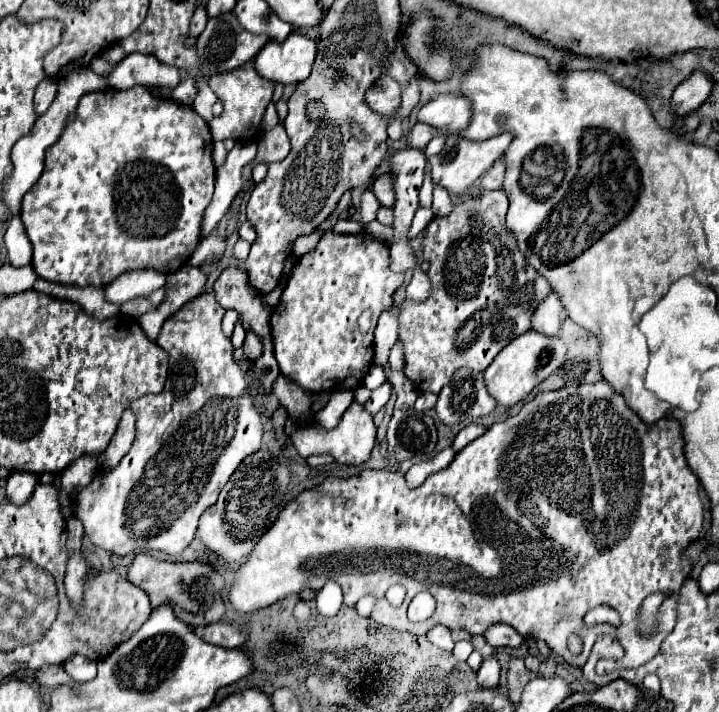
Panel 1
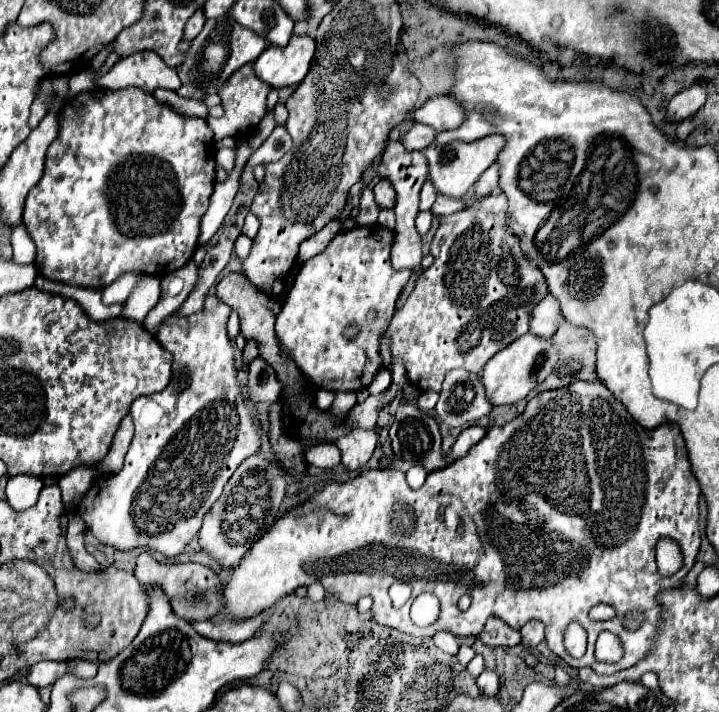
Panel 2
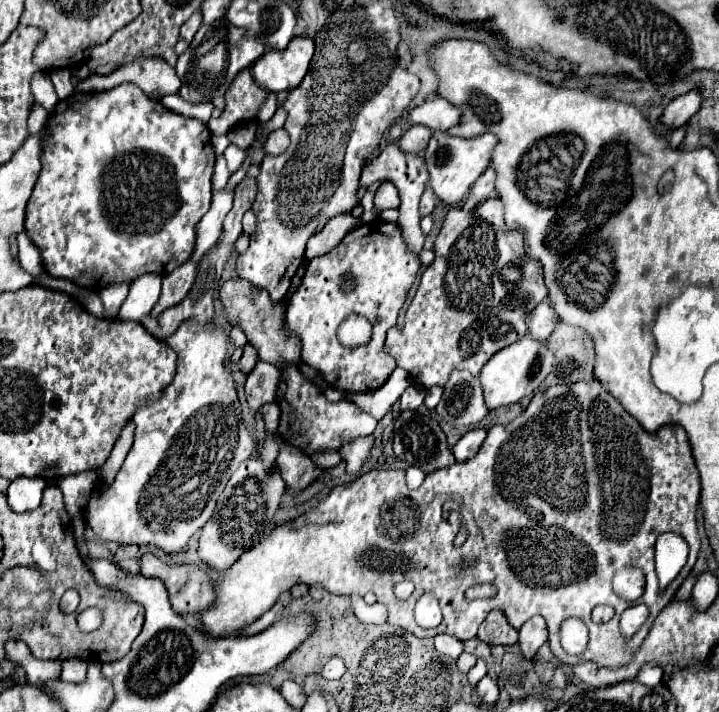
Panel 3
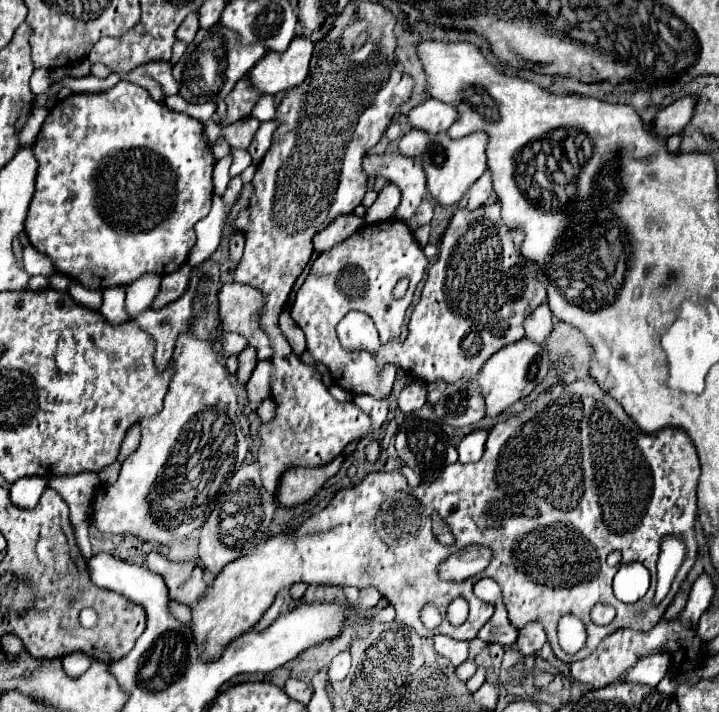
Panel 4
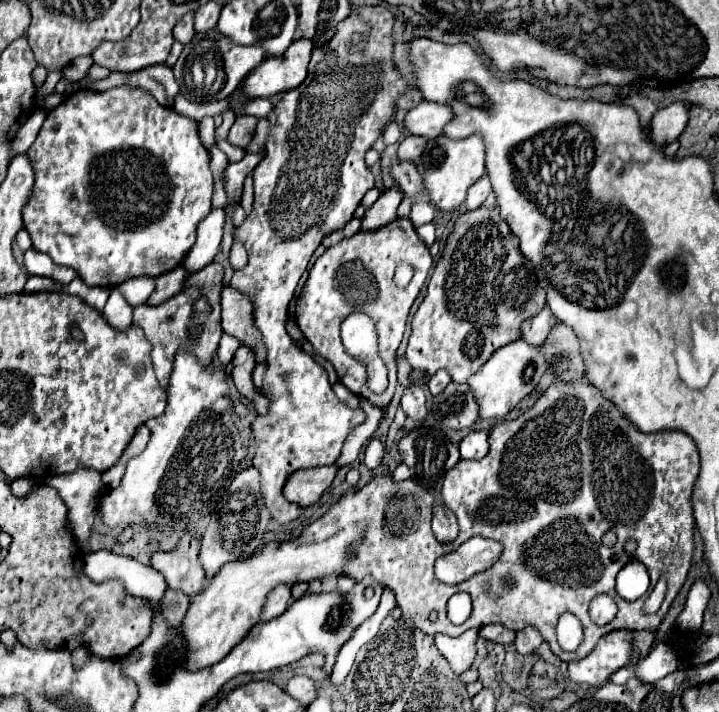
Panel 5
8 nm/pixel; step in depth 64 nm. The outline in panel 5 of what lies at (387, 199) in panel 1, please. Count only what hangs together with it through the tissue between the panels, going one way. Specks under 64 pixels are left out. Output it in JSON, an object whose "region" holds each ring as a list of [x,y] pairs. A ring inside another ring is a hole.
{"region":[[[388,188],[380,194],[380,198],[366,210],[362,218],[362,228],[364,230],[376,230],[384,224],[390,224],[396,220],[396,210],[402,200],[402,192],[398,188]]]}

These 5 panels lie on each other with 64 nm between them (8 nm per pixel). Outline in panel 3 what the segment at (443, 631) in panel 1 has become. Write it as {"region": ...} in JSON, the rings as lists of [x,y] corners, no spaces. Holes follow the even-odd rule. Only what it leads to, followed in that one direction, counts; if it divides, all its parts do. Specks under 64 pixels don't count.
{"region":[[[438,634],[438,636],[434,638],[434,646],[436,646],[438,652],[442,652],[442,654],[454,658],[454,660],[456,660],[456,658],[462,654],[462,650],[464,650],[462,642],[456,640],[456,638],[452,638],[450,634]]]}

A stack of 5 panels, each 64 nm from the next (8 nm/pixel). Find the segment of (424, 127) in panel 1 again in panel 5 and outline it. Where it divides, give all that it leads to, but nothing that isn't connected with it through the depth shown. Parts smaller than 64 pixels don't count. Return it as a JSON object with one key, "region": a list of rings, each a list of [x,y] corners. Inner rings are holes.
{"region":[[[412,134],[406,136],[406,138],[400,142],[398,158],[400,158],[400,160],[410,160],[410,162],[418,160],[420,154],[424,152],[426,142],[428,142],[428,138],[424,138],[424,136],[412,136]]]}

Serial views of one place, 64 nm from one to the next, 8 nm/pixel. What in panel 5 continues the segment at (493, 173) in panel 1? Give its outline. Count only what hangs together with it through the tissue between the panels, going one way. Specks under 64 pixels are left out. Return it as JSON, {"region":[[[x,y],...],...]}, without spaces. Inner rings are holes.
{"region":[[[482,176],[478,182],[474,182],[468,188],[468,196],[466,196],[466,208],[468,210],[476,210],[484,204],[484,200],[488,198],[488,194],[492,192],[492,184],[488,176]]]}

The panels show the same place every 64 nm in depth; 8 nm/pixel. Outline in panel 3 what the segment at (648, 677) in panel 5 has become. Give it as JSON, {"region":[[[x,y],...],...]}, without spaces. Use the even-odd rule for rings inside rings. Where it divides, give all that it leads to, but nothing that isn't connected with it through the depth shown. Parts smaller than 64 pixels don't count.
{"region":[[[644,666],[638,676],[636,676],[638,682],[644,682],[646,686],[658,686],[660,680],[662,680],[662,668],[660,666]]]}

